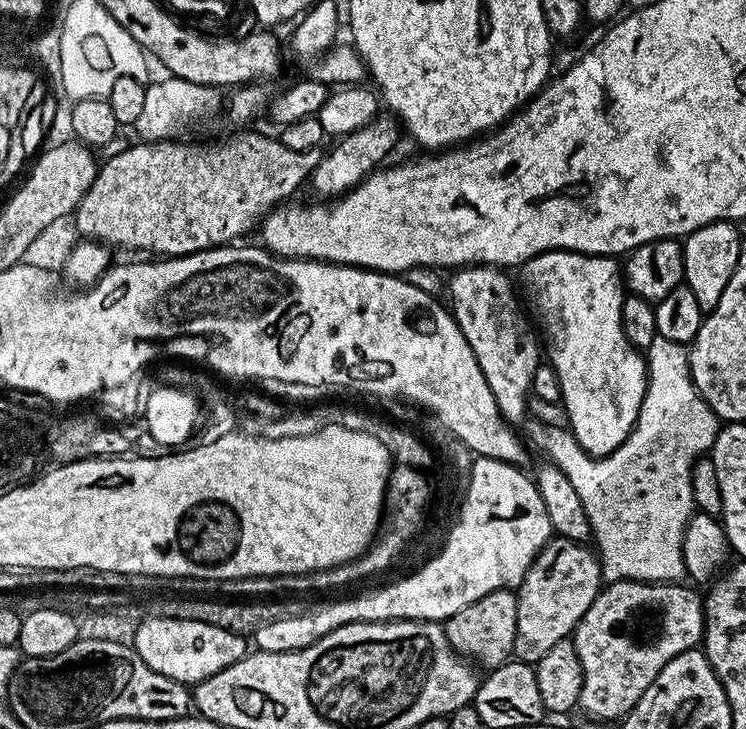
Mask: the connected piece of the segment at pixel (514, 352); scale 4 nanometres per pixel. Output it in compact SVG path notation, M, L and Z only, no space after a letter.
M495 266L461 268L451 273L452 280L450 276L446 292L447 295L452 295L452 304L450 303L452 316L462 330L498 402L500 413L504 415L505 420L517 422L516 420L525 419L530 408L534 370L542 363L542 344L533 321L522 307L521 297L518 292L516 297L516 292L512 289L512 280L508 274L507 271Z

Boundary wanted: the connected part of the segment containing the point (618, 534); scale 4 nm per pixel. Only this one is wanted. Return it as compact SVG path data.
M657 336L654 342L650 342L650 346L646 350L646 363L648 366L648 385L646 386L646 394L642 398L642 406L640 413L636 419L636 424L632 428L632 433L625 438L622 446L618 446L618 450L614 450L608 456L590 456L584 452L574 438L574 434L568 428L558 429L555 426L544 425L540 420L532 418L527 421L528 436L527 439L533 444L541 448L548 455L547 459L558 470L562 470L562 474L566 474L566 478L570 478L570 486L574 486L574 491L578 494L578 498L582 498L582 506L586 509L586 518L590 518L590 526L592 527L592 540L594 541L595 551L598 553L602 561L602 576L605 581L613 580L644 580L648 584L674 584L685 579L686 573L683 562L683 536L687 530L688 522L694 515L694 490L692 489L692 467L694 462L701 456L711 453L714 438L719 434L722 422L714 414L714 410L710 410L710 406L702 396L698 394L698 390L692 381L690 374L690 366L688 365L689 349L685 345L678 342L670 342L670 338L662 338Z

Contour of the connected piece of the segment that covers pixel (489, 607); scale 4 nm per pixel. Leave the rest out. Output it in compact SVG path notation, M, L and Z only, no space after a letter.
M499 588L496 592L486 594L486 598L478 598L478 602L470 602L466 610L458 610L458 614L454 614L446 621L443 629L454 651L477 665L485 664L485 669L491 670L499 668L513 655L512 647L517 626L516 592Z

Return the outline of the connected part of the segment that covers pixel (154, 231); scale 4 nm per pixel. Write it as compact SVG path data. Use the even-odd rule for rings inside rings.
M236 132L233 136L228 136L225 140L216 140L213 144L187 144L182 138L169 140L158 140L152 143L137 142L129 143L121 147L121 152L116 152L108 161L99 165L99 172L94 178L93 185L85 192L79 206L75 210L77 220L77 230L84 238L95 238L105 245L121 244L124 248L145 248L160 258L171 258L174 256L189 256L195 252L205 252L207 248L222 248L231 245L239 236L244 236L248 231L257 227L258 221L273 206L283 205L291 201L296 191L300 187L305 187L306 181L311 177L312 171L318 166L322 155L320 148L310 150L290 150L290 146L283 144L275 135L263 136L260 132Z

